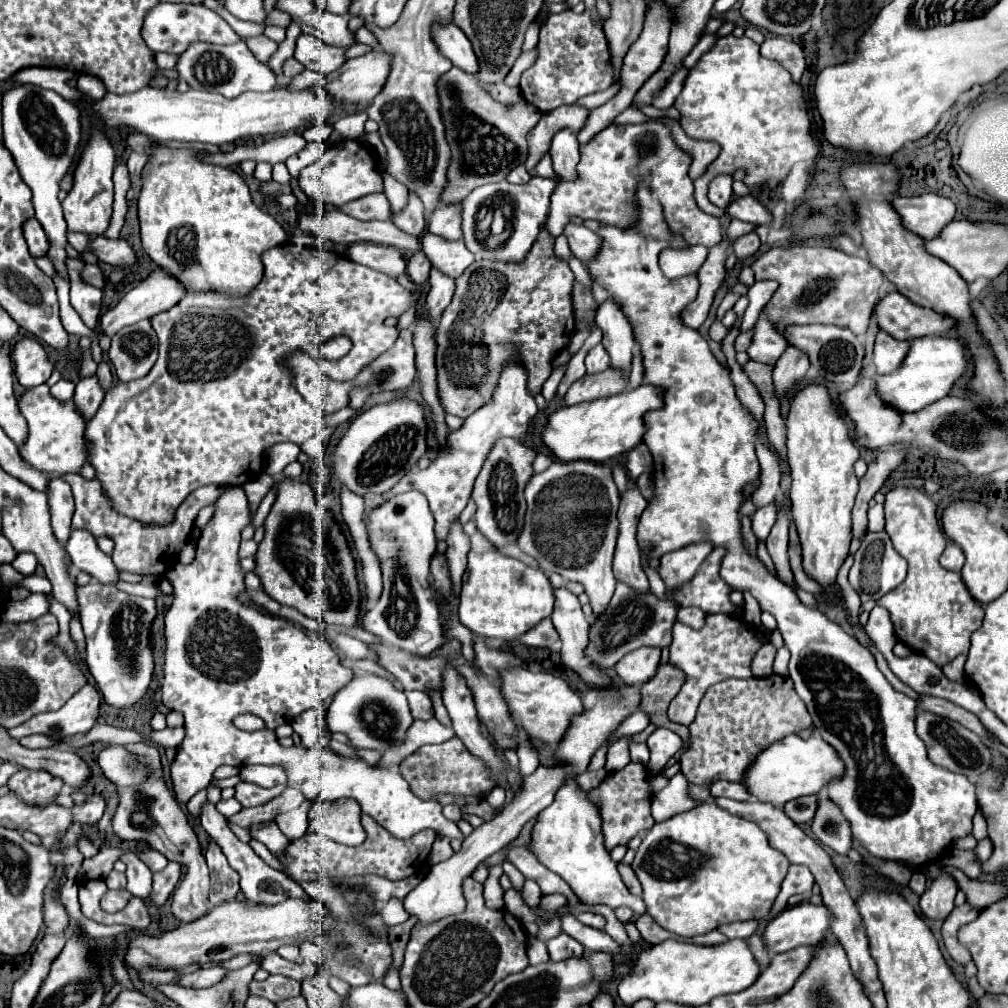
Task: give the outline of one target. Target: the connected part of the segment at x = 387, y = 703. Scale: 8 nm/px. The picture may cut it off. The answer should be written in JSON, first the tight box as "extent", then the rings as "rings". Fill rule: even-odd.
{"extent":[327,674,413,750],"rings":[[[373,674],[355,676],[345,688],[341,688],[341,692],[337,692],[327,712],[327,726],[331,728],[331,732],[343,732],[349,736],[351,744],[373,750],[381,746],[377,742],[403,742],[411,722],[413,716],[409,712],[405,694],[399,688],[395,688],[391,680]]]}

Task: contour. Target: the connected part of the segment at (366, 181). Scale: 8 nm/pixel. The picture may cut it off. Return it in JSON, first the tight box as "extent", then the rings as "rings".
{"extent":[299,140,383,206],"rings":[[[343,140],[333,148],[327,148],[325,154],[311,166],[301,170],[299,178],[301,190],[323,206],[341,206],[349,200],[357,200],[361,196],[381,192],[383,178],[375,170],[375,154],[369,146],[357,140]]]}

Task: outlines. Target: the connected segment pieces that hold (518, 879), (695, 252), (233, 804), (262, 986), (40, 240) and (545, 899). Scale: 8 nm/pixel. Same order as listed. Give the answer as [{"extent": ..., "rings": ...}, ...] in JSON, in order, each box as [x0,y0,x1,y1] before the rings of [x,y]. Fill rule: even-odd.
[{"extent":[503,860,523,890],"rings":[[[505,860],[505,862],[503,862],[503,870],[505,870],[505,874],[509,876],[509,880],[513,882],[515,890],[521,890],[521,886],[523,886],[523,874],[519,872],[519,868],[515,868],[509,860]]]},{"extent":[659,246,709,278],"rings":[[[691,246],[685,250],[663,250],[659,256],[659,266],[667,278],[687,276],[701,268],[708,252],[709,248],[705,246]]]},{"extent":[216,798,243,818],"rings":[[[231,798],[229,800],[221,800],[221,802],[219,802],[216,805],[216,809],[226,818],[230,817],[230,816],[235,816],[235,814],[237,814],[237,812],[241,812],[241,810],[243,810],[243,806],[241,806],[241,804],[237,804],[237,800],[235,800],[235,798]]]},{"extent":[249,976,301,1002],"rings":[[[269,976],[263,982],[253,980],[249,984],[249,992],[257,996],[265,996],[271,1002],[279,1002],[279,1000],[287,1000],[301,994],[301,982],[285,976]]]},{"extent":[23,218,49,258],"rings":[[[31,218],[29,222],[25,222],[25,228],[23,228],[23,230],[25,230],[25,240],[27,240],[27,244],[29,244],[31,256],[35,256],[35,258],[47,256],[49,240],[47,240],[41,224],[39,224],[35,218]]]},{"extent":[540,894,567,913],"rings":[[[561,894],[541,896],[540,908],[549,913],[554,913],[557,911],[557,908],[563,906],[563,904],[567,904],[567,900],[565,900],[565,896],[561,896]]]}]

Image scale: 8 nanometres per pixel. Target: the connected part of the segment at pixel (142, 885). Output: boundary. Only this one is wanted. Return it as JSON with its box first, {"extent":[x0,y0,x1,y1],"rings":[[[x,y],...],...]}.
{"extent":[121,850,151,898],"rings":[[[127,850],[121,860],[127,864],[127,890],[137,898],[145,898],[151,892],[151,870],[131,850]]]}

